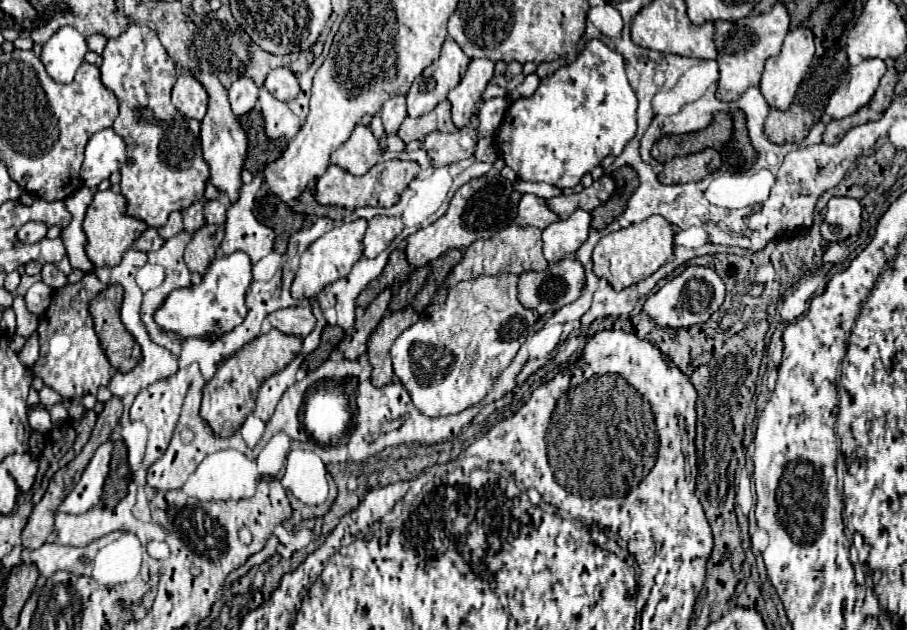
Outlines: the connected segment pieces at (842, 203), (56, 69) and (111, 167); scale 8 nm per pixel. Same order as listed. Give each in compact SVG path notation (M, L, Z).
M833 197L827 203L827 213L821 223L825 241L843 241L857 235L861 227L861 205L851 197Z
M63 27L43 45L41 61L53 81L71 83L87 51L85 37L73 27Z
M103 129L95 133L85 149L85 161L81 167L81 179L89 189L97 189L97 185L113 171L117 171L125 157L125 141L113 129Z

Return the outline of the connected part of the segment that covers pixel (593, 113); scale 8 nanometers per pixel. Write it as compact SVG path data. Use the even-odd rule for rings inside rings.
M589 41L585 49L579 53L579 57L555 71L551 77L541 79L537 91L527 97L515 101L501 125L499 135L495 137L495 143L499 147L499 155L505 159L505 163L517 173L523 181L537 181L537 183L549 183L559 189L575 187L581 177L589 171L593 171L607 155L621 155L623 149L629 145L629 141L637 133L637 97L631 89L625 73L625 59L603 45L603 41Z

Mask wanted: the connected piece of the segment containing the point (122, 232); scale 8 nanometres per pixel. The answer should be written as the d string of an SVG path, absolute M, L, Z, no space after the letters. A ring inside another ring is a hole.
M111 189L107 191L95 191L93 203L87 209L85 221L83 221L83 231L87 235L87 255L93 261L95 267L115 267L121 263L123 253L149 229L145 221L137 217L129 217L125 213L125 197L119 193L113 193Z

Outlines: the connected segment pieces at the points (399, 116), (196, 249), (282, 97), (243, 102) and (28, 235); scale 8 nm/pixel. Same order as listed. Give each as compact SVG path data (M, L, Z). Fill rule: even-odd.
M397 95L397 97L391 97L389 101L385 101L385 105L381 109L381 119L383 119L383 127L385 127L387 135L395 135L405 117L407 117L405 97Z
M205 225L197 233L193 233L193 239L185 249L185 263L189 271L195 271L199 275L207 271L221 245L223 229L223 225Z
M279 67L273 69L267 79L265 79L265 87L279 99L279 101L293 101L299 95L299 81L295 77L295 73L287 67Z
M239 77L231 87L229 87L229 103L231 111L239 117L249 113L255 107L259 95L259 87L251 77Z
M29 221L29 223L25 223L25 225L17 231L17 239L23 241L23 243L29 243L29 245L31 245L31 243L41 241L41 239L45 237L45 233L47 233L47 225Z

